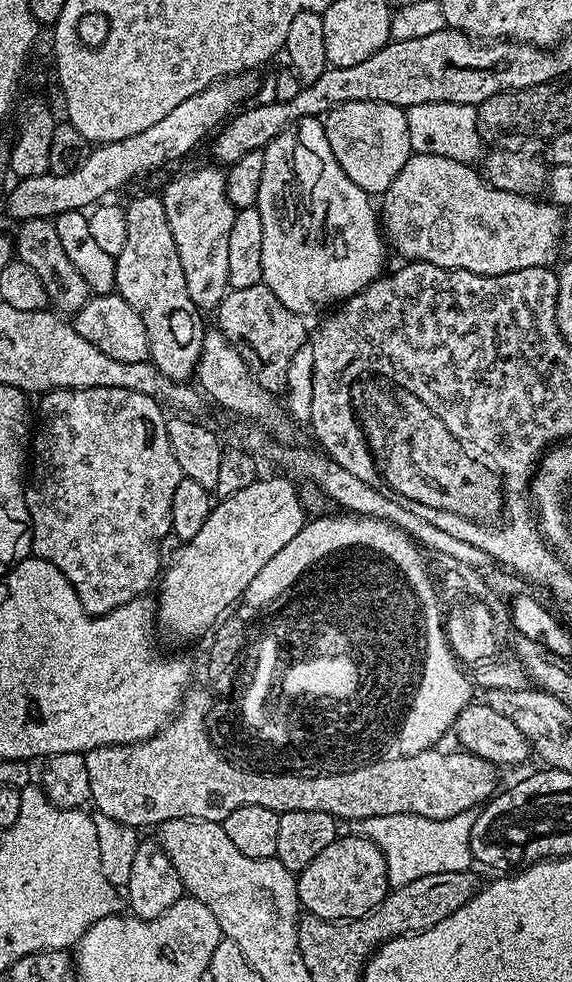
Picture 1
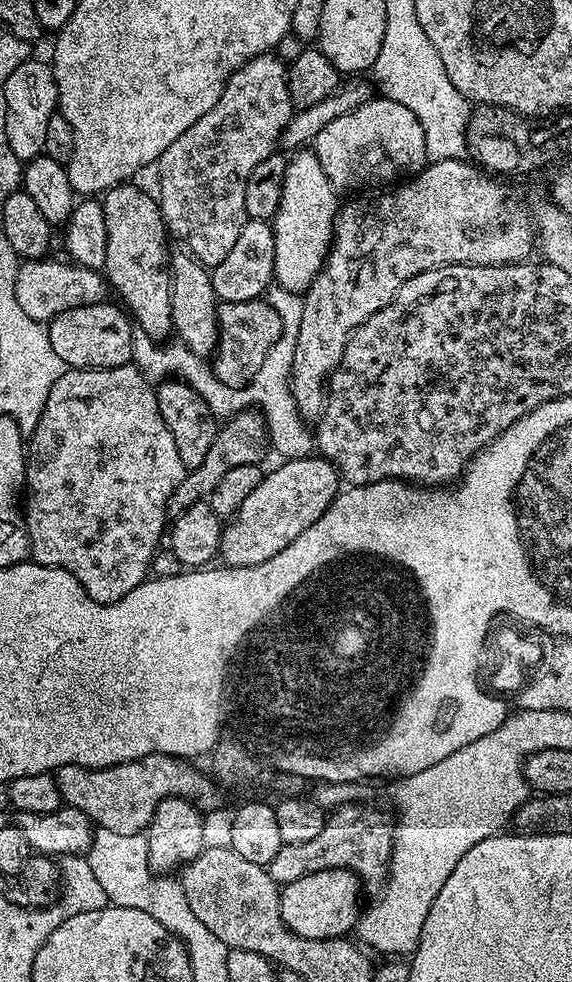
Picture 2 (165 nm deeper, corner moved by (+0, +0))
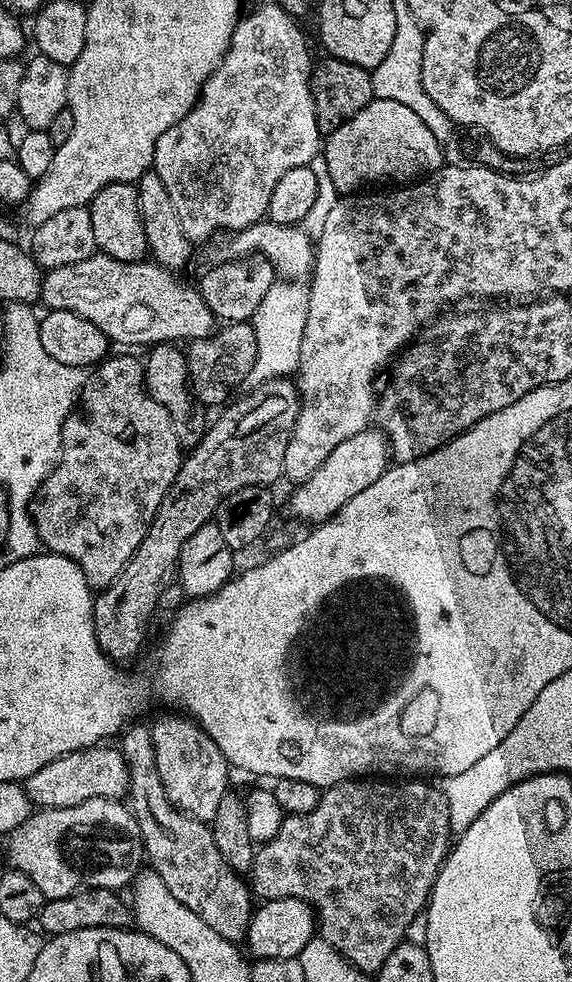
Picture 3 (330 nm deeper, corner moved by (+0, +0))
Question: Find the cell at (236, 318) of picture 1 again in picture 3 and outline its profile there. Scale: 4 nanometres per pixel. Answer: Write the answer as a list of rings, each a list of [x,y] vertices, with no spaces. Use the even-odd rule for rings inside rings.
[[[251,323],[224,324],[217,327],[212,335],[191,341],[187,345],[186,355],[188,357],[188,384],[192,388],[193,396],[204,406],[220,403],[223,405],[233,395],[231,392],[244,379],[247,381],[251,377],[257,357],[257,339]]]

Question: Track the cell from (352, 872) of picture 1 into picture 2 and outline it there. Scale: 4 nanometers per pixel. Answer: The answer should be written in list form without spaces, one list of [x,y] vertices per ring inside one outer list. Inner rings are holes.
[[[318,870],[318,874],[308,874],[306,878],[298,878],[298,882],[290,882],[281,887],[282,922],[286,922],[288,929],[302,938],[344,938],[355,929],[356,922],[362,915],[360,896],[362,897],[361,882],[350,870]]]

